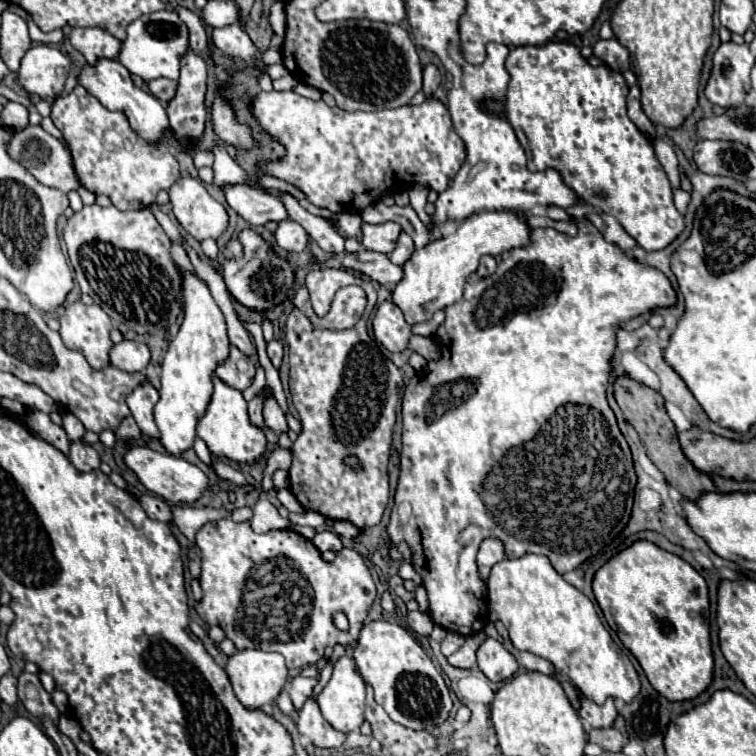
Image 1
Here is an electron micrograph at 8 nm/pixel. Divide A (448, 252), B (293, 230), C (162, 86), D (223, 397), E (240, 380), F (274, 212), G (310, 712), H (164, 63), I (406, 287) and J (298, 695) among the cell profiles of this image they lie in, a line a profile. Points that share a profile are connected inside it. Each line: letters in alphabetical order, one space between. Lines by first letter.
A I
B
C
D
E
F
G
H
J

